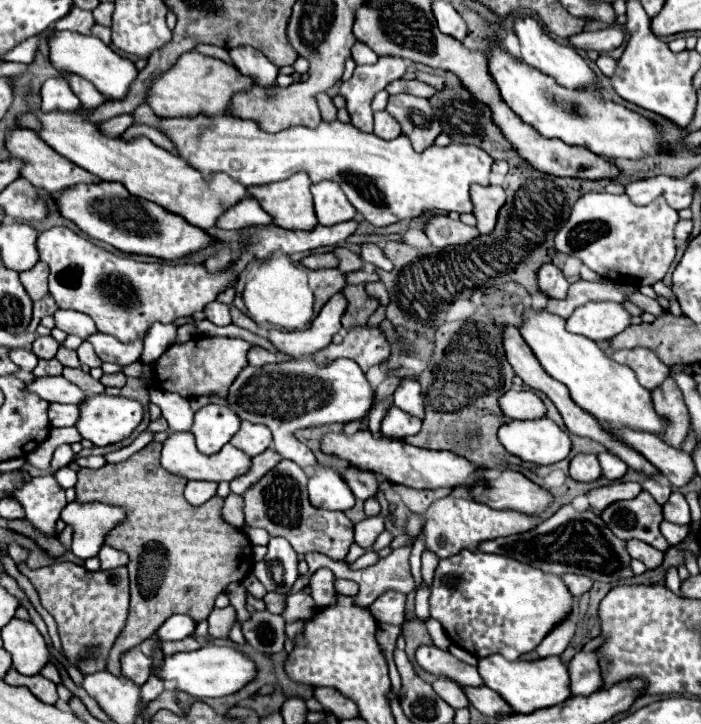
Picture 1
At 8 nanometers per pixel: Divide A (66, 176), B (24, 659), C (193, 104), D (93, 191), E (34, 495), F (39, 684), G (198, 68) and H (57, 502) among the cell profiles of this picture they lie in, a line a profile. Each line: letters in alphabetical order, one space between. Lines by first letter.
A
B
C G
D
E H
F

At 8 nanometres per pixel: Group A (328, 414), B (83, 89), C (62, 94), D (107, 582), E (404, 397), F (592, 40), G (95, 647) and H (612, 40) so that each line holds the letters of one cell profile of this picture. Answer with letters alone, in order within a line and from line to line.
A
B
C
D G
E
F H

